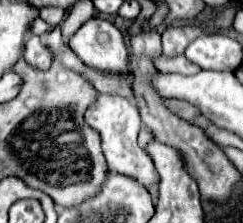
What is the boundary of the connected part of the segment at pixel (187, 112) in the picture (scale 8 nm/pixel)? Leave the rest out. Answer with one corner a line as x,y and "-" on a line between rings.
166,99
164,105
166,105
168,109
172,109
174,115
178,115
178,117
182,117
182,119
186,119
186,121
194,119
196,115
200,115
194,105
190,105
190,103
186,103
186,101
180,101
180,99

